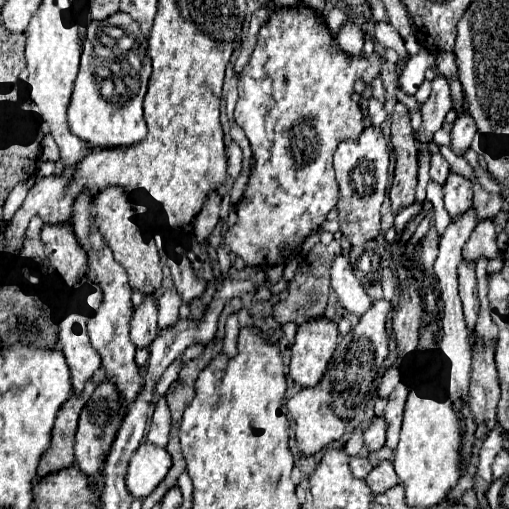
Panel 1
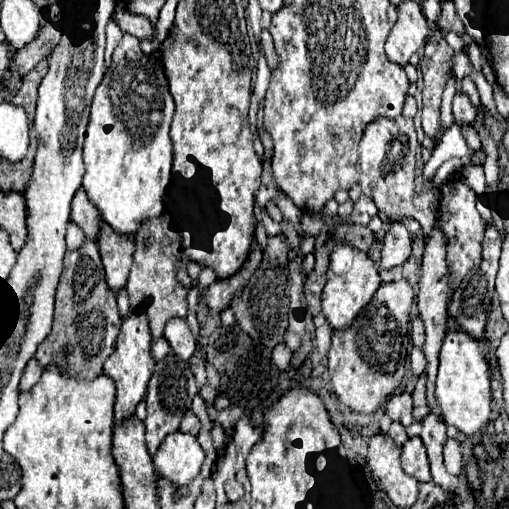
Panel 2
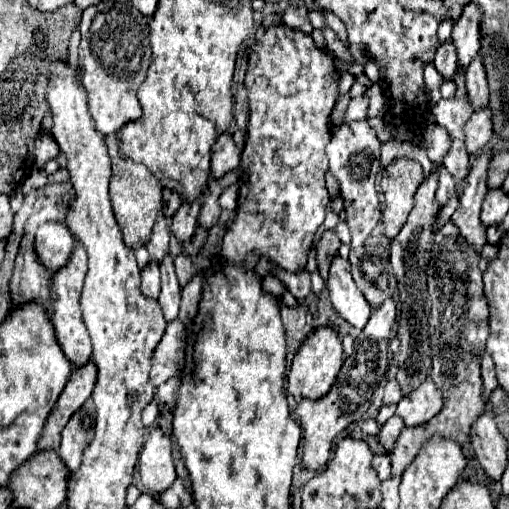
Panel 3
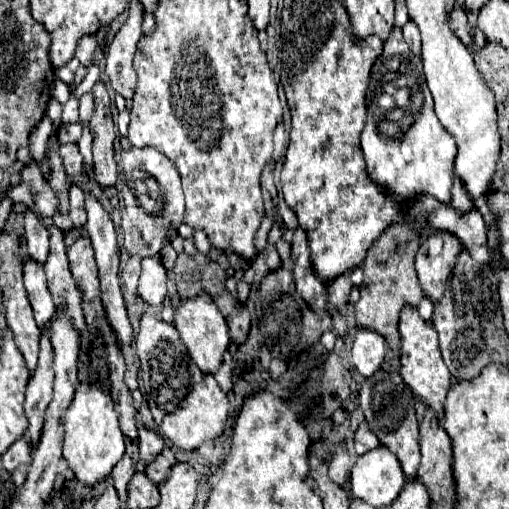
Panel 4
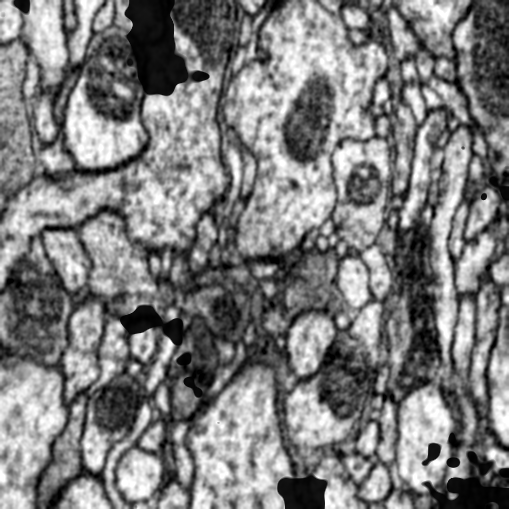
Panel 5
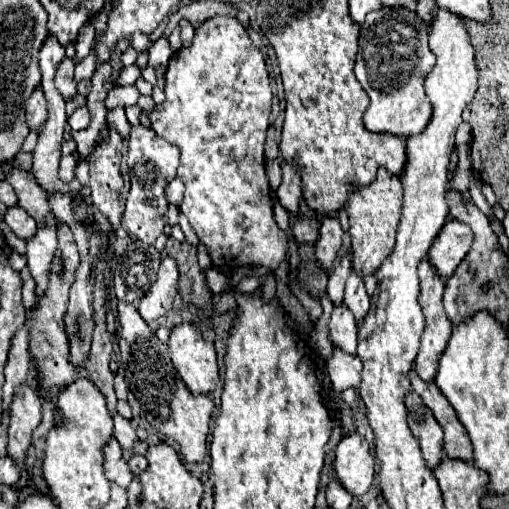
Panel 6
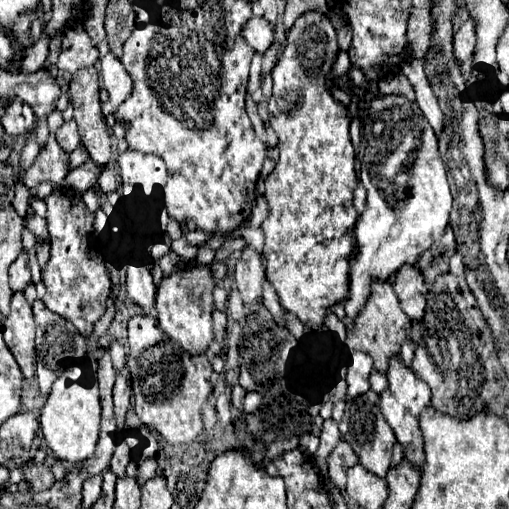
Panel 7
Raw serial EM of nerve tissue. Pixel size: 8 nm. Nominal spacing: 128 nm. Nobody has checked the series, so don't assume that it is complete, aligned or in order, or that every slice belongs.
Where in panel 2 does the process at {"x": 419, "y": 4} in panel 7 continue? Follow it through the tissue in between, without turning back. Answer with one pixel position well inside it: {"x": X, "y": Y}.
{"x": 141, "y": 27}

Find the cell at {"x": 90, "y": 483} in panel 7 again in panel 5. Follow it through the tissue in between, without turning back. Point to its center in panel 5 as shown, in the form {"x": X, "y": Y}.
{"x": 400, "y": 502}

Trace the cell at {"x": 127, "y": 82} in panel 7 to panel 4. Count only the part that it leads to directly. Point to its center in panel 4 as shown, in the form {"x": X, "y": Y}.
{"x": 121, "y": 49}

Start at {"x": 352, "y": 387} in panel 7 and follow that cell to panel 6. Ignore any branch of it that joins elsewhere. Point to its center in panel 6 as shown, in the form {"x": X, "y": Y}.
{"x": 354, "y": 297}

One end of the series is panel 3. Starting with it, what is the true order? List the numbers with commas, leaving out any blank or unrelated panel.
3, 6, 1, 5, 4, 2, 7

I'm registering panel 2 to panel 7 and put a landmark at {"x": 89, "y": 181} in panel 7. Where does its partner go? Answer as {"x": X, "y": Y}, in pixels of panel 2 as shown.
{"x": 438, "y": 145}

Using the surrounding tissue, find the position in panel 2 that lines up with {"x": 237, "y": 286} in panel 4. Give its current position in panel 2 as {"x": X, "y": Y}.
{"x": 310, "y": 254}

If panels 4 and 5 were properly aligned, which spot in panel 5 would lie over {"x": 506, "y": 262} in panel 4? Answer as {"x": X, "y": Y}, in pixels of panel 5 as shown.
{"x": 2, "y": 262}

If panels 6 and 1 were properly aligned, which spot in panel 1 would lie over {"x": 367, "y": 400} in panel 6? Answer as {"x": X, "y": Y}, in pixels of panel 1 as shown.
{"x": 141, "y": 400}

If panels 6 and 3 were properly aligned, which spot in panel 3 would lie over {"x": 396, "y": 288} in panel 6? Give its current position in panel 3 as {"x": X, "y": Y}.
{"x": 112, "y": 288}

